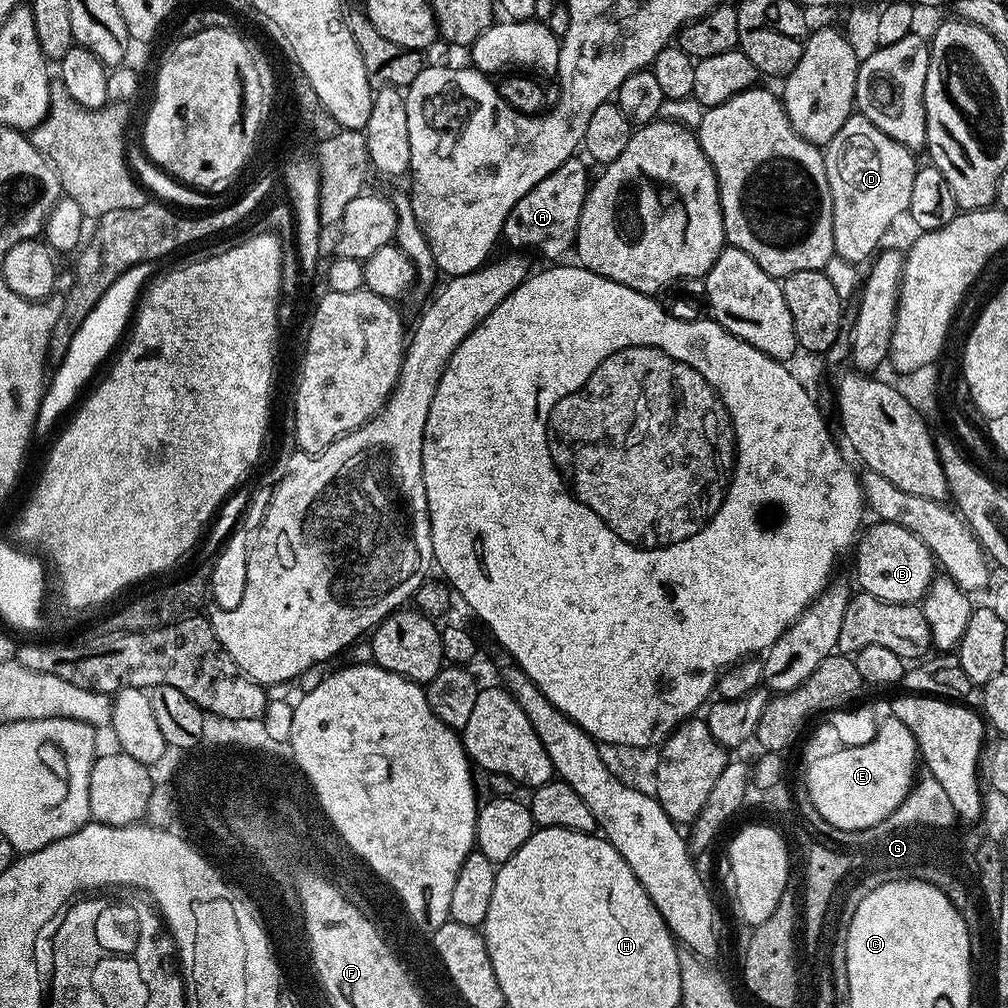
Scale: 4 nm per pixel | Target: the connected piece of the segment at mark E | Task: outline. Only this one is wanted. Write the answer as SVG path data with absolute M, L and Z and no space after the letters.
M892 715L879 726L874 738L865 745L844 747L834 754L813 759L810 764L806 785L814 809L818 810L832 830L841 828L847 834L853 834L882 822L898 810L899 804L906 798L918 776L918 749L914 734L910 734L910 730L906 730L906 726L902 726L902 722L898 722L898 718Z

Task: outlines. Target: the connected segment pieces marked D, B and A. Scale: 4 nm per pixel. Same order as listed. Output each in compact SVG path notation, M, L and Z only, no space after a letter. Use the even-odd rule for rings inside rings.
M859 114L844 123L823 153L832 199L834 253L848 264L867 265L877 255L892 216L903 217L908 211L918 161L912 157L913 149L900 145Z
M876 522L873 525L863 533L862 543L855 553L859 591L873 595L883 603L919 605L937 575L936 557L918 534L910 534L910 530L893 524Z
M580 158L568 160L554 174L542 178L538 186L534 186L510 210L504 223L503 243L508 243L512 250L528 250L537 248L548 262L556 262L559 256L573 251L576 243L578 222L582 218L582 206L588 197L590 175L588 168Z

